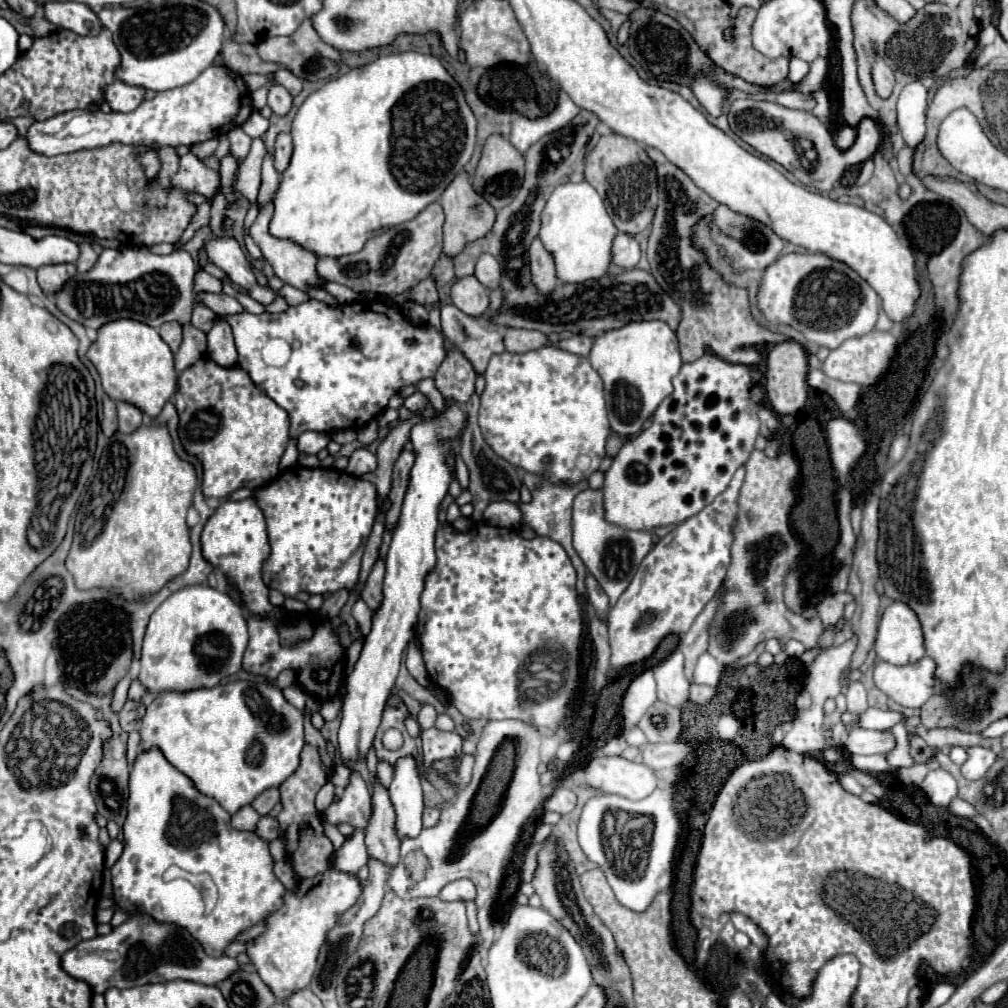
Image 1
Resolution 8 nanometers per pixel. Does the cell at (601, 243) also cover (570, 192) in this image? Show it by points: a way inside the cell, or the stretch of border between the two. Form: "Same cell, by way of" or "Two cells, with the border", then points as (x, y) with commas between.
Same cell, by way of (574, 223)

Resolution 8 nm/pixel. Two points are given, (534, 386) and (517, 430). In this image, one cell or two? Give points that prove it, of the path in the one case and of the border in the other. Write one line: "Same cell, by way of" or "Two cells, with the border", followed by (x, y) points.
Same cell, by way of (535, 420)

